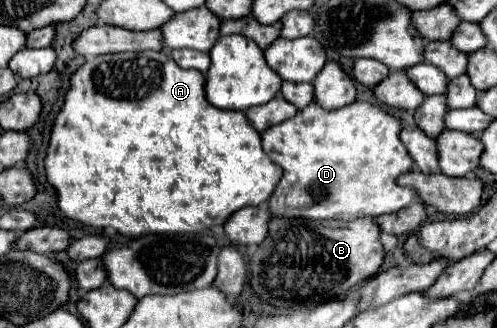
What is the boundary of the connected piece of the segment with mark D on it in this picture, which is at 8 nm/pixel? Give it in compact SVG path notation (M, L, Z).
M361 101L339 111L325 111L311 103L295 117L263 131L263 151L283 169L283 177L269 197L271 215L353 221L407 207L417 193L395 183L401 173L411 169L411 157L399 141L399 131L399 121L385 109Z

